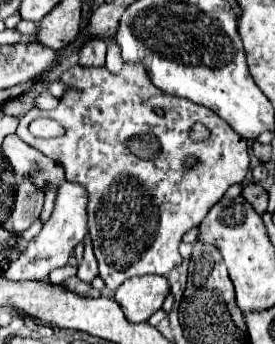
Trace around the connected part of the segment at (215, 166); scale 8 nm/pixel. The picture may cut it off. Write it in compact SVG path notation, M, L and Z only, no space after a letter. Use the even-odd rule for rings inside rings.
M76 65L76 67L68 69L68 71L64 71L64 75L60 77L60 81L70 87L68 93L60 99L60 105L54 111L42 111L42 109L36 109L36 107L30 109L24 117L20 117L20 125L18 125L18 131L16 131L18 137L24 143L28 143L30 147L34 147L40 153L44 153L46 157L58 161L66 169L66 179L68 181L74 181L74 183L80 183L80 185L86 187L88 197L90 197L90 203L88 203L88 229L90 229L90 237L92 237L96 259L100 263L100 277L104 279L106 289L116 291L128 277L134 277L134 275L168 275L174 267L178 267L182 263L182 257L178 253L178 245L182 241L182 235L188 233L190 229L194 229L196 225L200 225L200 221L206 217L206 213L210 211L210 207L222 199L222 195L228 191L230 185L236 185L236 183L244 181L244 177L246 177L246 173L250 169L250 155L248 155L248 143L246 143L246 139L240 137L234 129L230 129L230 125L224 119L220 119L216 113L212 113L212 109L196 105L192 101L184 101L180 97L168 97L168 93L160 93L160 89L156 89L152 85L152 81L148 81L148 73L144 73L144 65L124 65L118 75L108 73L106 67L104 69L84 69L84 67ZM156 107L164 109L162 117L158 117L154 113ZM36 117L48 117L48 119L60 123L66 133L62 137L56 137L56 139L38 139L38 137L32 137L30 131L28 131L28 125ZM198 121L204 123L212 131L210 139L206 139L204 143L194 143L190 139L190 127L194 123L198 123ZM186 157L194 157L198 163L188 165Z

